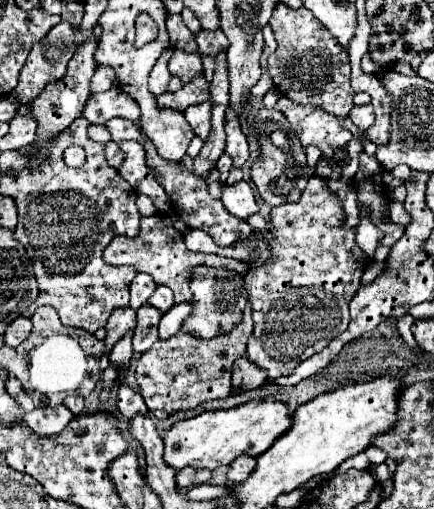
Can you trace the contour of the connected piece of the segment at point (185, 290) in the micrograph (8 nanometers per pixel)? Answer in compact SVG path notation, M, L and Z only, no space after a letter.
M167 215L143 217L141 219L141 233L137 237L133 237L133 239L129 239L129 237L115 237L107 245L107 249L103 253L103 259L109 265L131 265L137 271L149 273L157 285L167 285L175 293L175 303L185 303L191 297L189 281L185 281L185 277L187 277L185 269L189 269L189 265L203 263L203 265L221 265L221 267L229 267L229 269L243 269L243 267L247 267L247 265L243 265L239 261L229 261L227 257L189 251L185 247L183 235L173 227L173 221Z

